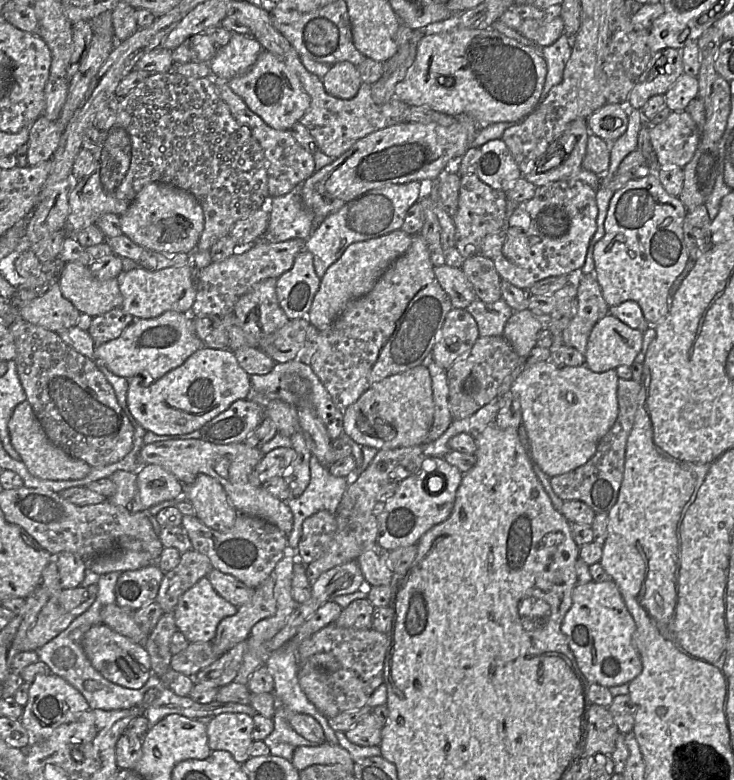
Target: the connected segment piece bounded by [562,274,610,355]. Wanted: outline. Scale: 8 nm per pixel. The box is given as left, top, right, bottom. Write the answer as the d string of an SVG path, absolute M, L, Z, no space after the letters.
M594 274L576 277L578 307L575 316L564 330L564 345L585 355L588 338L596 323L610 314L601 287Z

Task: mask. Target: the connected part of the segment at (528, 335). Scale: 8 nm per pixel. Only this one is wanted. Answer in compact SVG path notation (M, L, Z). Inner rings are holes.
M528 308L514 311L504 327L503 338L522 359L526 359L545 324L547 317L539 317Z

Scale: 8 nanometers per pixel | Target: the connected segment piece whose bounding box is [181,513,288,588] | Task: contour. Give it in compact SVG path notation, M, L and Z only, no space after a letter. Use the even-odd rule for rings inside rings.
M238 513L233 526L227 531L217 531L203 524L195 515L183 515L181 526L187 532L193 549L206 555L213 568L231 574L251 588L257 588L271 575L288 545L288 535L265 519Z

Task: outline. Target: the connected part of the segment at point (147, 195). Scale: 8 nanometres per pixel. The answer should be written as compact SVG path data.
M151 182L139 191L128 209L120 215L120 223L124 235L147 249L157 252L191 253L197 249L204 228L204 215L199 201L190 192L170 184Z

